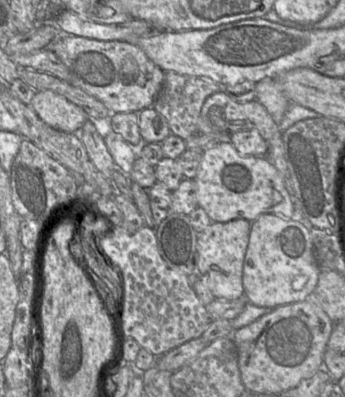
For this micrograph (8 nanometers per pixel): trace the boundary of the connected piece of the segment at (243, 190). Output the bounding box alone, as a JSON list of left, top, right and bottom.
[196,140,294,222]

